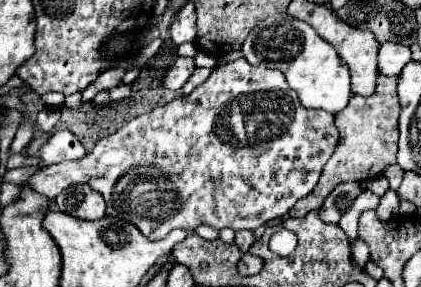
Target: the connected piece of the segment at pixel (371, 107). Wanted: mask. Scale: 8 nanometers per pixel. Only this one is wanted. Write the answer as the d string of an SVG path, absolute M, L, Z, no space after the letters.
M379 76L377 78L377 92L369 98L351 96L349 104L341 114L335 116L335 126L339 128L341 140L335 150L335 154L329 158L329 162L323 168L323 174L315 186L315 190L305 196L301 202L289 210L291 218L301 218L309 214L311 210L319 210L323 200L343 182L367 182L375 176L381 176L383 170L395 162L397 154L397 78Z

